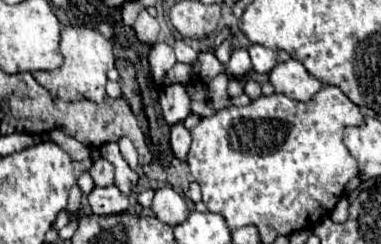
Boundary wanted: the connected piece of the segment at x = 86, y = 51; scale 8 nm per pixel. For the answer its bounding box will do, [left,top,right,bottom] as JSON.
[33,25,116,103]

